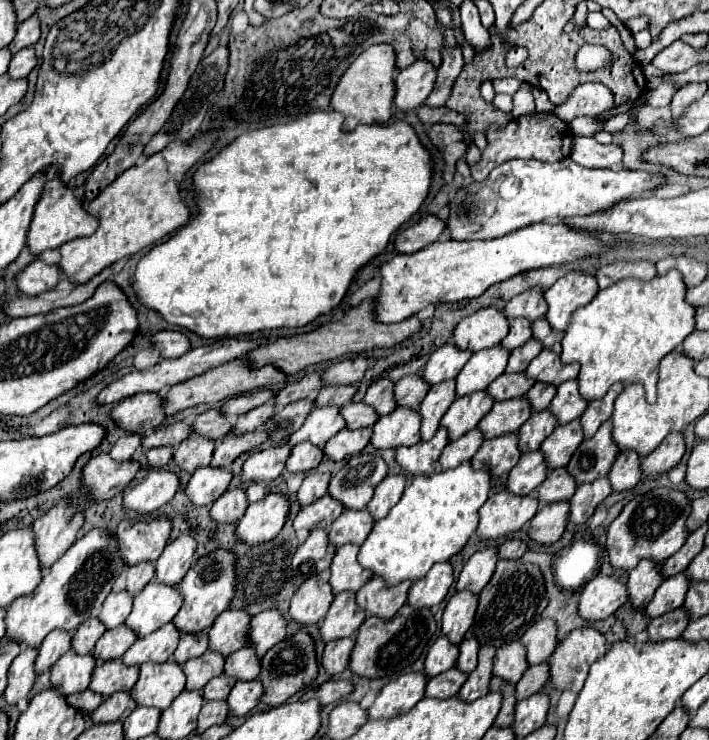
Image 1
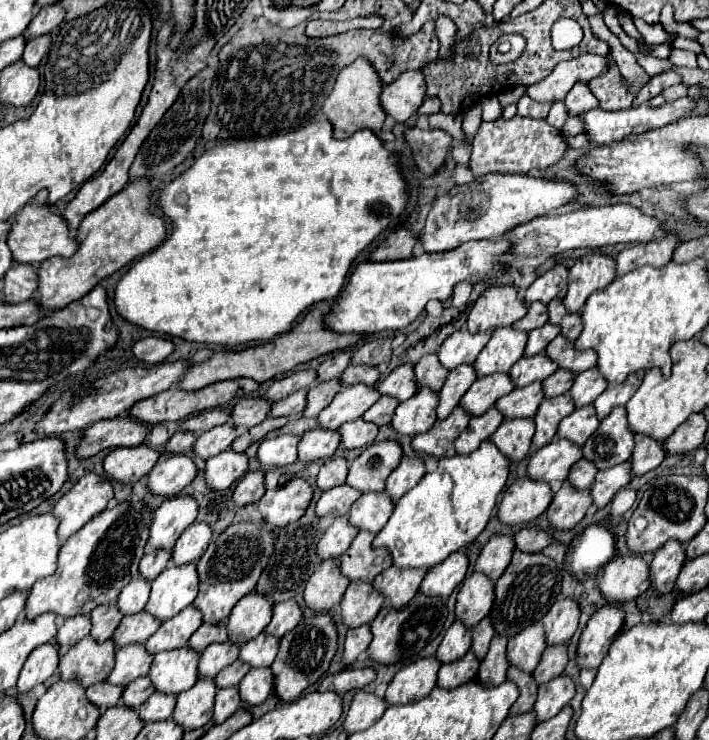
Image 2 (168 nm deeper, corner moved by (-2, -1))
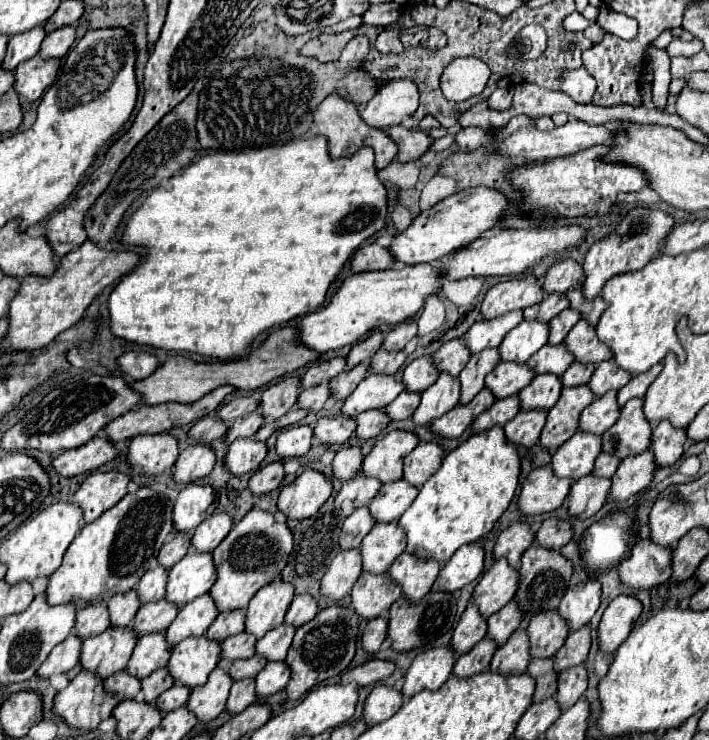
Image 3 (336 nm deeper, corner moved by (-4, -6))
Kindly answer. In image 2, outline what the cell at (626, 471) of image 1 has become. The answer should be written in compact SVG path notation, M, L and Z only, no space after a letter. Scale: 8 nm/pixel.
M635 435L635 449L629 459L631 473L635 477L641 477L647 471L659 467L663 459L665 459L663 443L655 443L655 439L647 439L645 435Z

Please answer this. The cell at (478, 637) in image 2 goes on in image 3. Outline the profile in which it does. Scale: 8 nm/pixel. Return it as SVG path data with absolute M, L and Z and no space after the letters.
M511 600L507 606L503 606L499 612L489 616L489 630L487 636L493 638L497 642L497 646L505 644L509 640L509 636L519 628L519 624L523 622L521 618L525 618L525 612L519 608L517 600Z

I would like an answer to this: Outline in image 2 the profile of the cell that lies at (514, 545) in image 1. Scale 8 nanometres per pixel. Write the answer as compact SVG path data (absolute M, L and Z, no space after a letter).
M525 527L513 537L513 541L515 541L515 549L523 553L537 553L551 543L551 537L537 527Z

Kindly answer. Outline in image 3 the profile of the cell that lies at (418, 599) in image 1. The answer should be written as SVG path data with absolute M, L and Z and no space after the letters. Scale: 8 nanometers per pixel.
M479 542L465 544L459 548L441 568L439 578L441 578L441 590L455 592L463 588L465 584L473 582L481 572L485 564L485 550L483 546L477 546Z

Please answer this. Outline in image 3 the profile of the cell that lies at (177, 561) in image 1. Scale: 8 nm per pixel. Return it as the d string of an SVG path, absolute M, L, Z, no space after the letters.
M211 514L199 528L193 532L193 548L197 552L211 552L217 548L217 544L231 532L233 520L229 514Z

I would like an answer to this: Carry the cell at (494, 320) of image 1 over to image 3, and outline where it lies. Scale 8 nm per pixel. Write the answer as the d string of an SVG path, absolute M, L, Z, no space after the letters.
M533 274L505 280L487 290L483 306L481 306L481 314L483 318L491 320L511 310L525 310L541 302L543 296L545 296L545 290Z

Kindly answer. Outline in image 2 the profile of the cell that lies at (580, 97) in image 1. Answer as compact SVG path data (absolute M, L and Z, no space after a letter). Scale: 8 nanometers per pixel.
M575 83L571 87L571 91L565 97L565 107L569 115L581 115L585 111L591 111L595 107L599 107L599 99L591 93L587 83Z

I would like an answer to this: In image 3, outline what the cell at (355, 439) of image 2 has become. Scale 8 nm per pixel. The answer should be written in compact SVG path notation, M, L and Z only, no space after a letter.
M365 410L357 416L357 438L375 438L389 424L389 416L383 410Z

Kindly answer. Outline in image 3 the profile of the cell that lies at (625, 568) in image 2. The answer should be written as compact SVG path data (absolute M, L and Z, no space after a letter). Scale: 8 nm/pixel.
M651 538L639 540L631 556L619 564L619 574L625 584L639 590L665 584L673 574L673 548L659 546Z

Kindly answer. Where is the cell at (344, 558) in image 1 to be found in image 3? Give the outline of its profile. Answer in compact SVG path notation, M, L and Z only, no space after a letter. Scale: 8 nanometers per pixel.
M395 522L375 524L373 530L361 542L361 556L363 556L363 570L373 574L383 574L389 570L393 560L405 550L407 540L405 532L397 528Z

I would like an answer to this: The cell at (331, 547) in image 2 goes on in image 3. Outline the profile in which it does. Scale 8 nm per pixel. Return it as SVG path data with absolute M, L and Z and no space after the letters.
M361 506L357 508L343 524L341 536L339 536L339 544L341 548L349 550L349 548L359 548L361 540L369 534L369 530L375 526L375 518L369 512L369 506Z

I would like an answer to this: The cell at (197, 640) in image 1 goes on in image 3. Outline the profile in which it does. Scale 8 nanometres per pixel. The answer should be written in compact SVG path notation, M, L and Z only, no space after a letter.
M231 610L231 612L221 612L215 622L209 626L207 636L215 640L225 640L233 634L239 634L245 630L245 610Z

